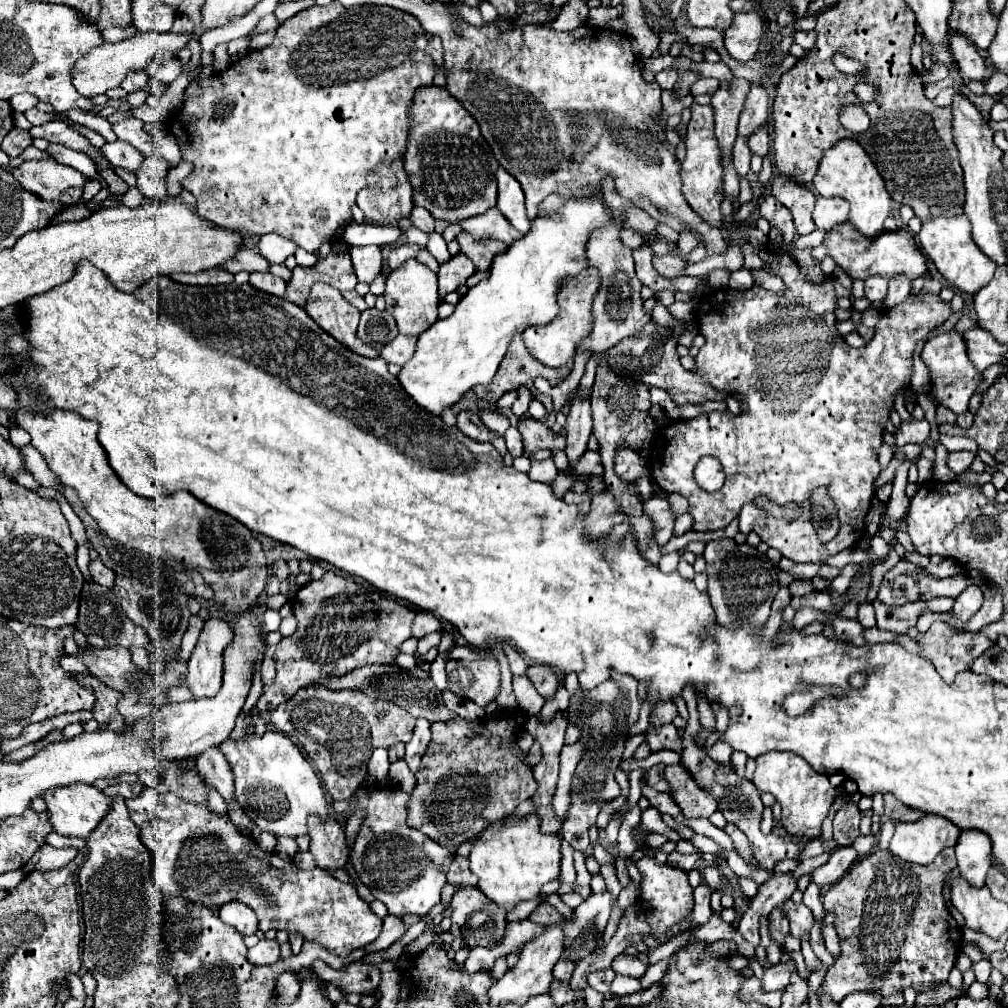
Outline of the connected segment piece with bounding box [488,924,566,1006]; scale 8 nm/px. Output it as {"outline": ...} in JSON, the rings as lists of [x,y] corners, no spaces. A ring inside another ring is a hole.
{"outline":[[[552,924],[546,926],[546,930],[542,930],[542,934],[538,938],[532,938],[520,954],[518,964],[508,970],[488,992],[490,996],[490,1004],[492,1006],[506,1006],[508,1002],[514,1002],[518,1006],[522,1006],[530,996],[538,996],[538,994],[546,994],[550,990],[550,984],[554,982],[552,976],[552,968],[554,964],[560,960],[562,956],[562,942],[564,942],[564,934],[562,934],[562,924]]]}

